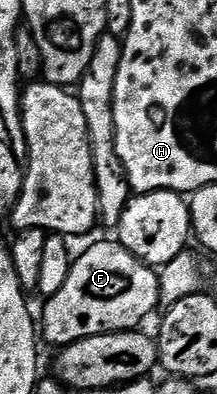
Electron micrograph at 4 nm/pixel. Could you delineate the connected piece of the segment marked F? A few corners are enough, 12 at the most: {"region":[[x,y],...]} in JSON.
{"region":[[121,242],[74,258],[45,299],[54,348],[138,330],[158,274]]}

